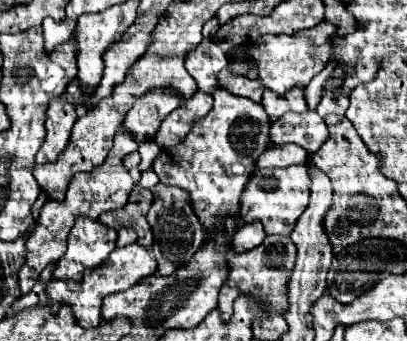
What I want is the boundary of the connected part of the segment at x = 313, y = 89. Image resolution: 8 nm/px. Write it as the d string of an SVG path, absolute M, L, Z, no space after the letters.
M335 61L329 63L329 67L325 67L317 77L313 77L313 81L307 85L305 89L305 101L307 101L307 109L315 109L317 107L317 101L321 97L321 89L323 89L323 83L329 79L329 73L333 73L333 65Z

